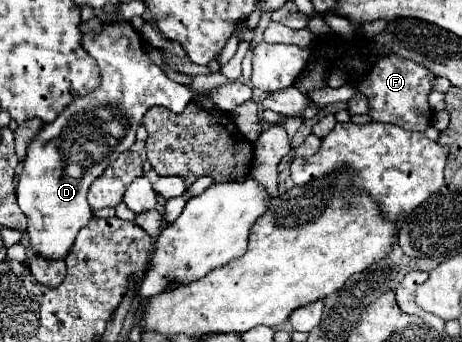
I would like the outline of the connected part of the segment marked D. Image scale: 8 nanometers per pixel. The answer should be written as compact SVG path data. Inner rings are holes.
M103 17L103 21L105 21L105 29L103 29L101 35L85 35L83 37L83 47L99 63L103 85L97 87L93 93L89 93L81 99L75 99L53 123L47 123L41 129L41 133L29 145L29 153L27 153L25 163L21 167L21 173L19 173L17 201L19 201L19 207L29 221L29 227L27 227L29 249L35 255L49 259L49 261L57 261L57 259L63 261L65 255L69 255L69 247L73 247L77 233L93 217L93 211L87 203L87 191L89 191L91 183L111 163L111 161L71 161L71 159L117 159L119 153L127 151L135 143L135 131L137 131L145 111L153 105L161 105L161 107L167 107L173 113L181 113L189 101L193 101L199 95L205 95L205 97L211 97L223 111L233 111L237 105L251 99L251 93L253 93L251 87L243 81L229 81L223 87L217 87L215 91L211 91L209 95L207 93L195 93L195 91L187 89L185 85L171 81L165 75L165 71L145 55L143 39L131 27L131 23L125 23L121 19L113 21L113 19L105 19L105 17Z

